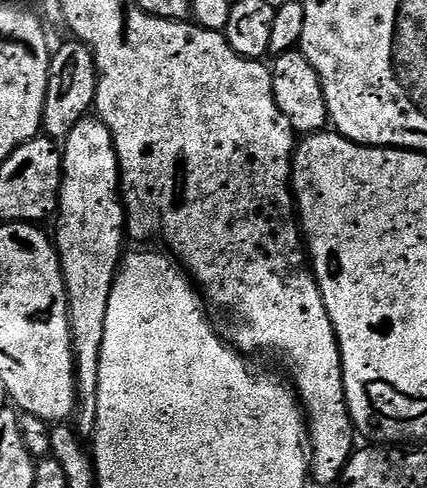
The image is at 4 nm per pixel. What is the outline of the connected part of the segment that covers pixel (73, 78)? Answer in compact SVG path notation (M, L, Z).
M72 42L54 51L49 58L49 81L43 102L41 126L49 139L63 142L80 120L90 115L97 98L97 67L93 52L85 44Z

